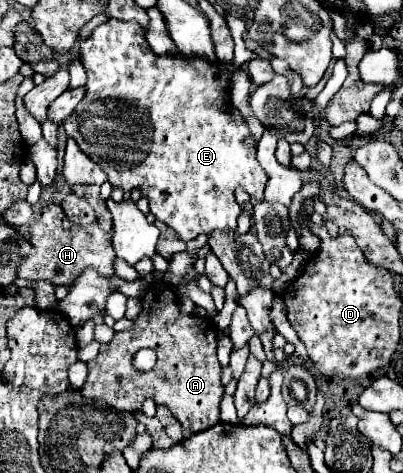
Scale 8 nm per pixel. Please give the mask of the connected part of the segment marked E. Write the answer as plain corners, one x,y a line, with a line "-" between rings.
110,19
108,23
104,25
98,25
90,37
86,41
82,41
80,49
78,49
78,57
80,57
80,63
84,65
86,69
86,95
84,99
76,105
74,113
62,123
64,125
64,131
68,137
72,137
74,141
78,141
80,149
94,161
102,167
102,171
108,175
108,181
112,183
112,187
120,187
124,193
130,193
132,189
136,187
142,187
142,193
144,197
150,199
150,213
160,219
162,223
166,223
168,227
172,228
182,241
190,241
198,235
208,235
210,231
216,231
216,229
236,229
236,219
240,215
240,205
236,203
234,199
234,189
238,185
242,185
248,195
256,197
256,199
262,199
262,193
264,193
264,185
268,181
268,175
264,173
264,169
260,167
258,159
256,159
256,139
252,137
248,125
246,125
246,119
244,117
234,117
232,115
232,109
230,109
230,101
226,101
226,97
230,97
230,71
224,67
224,63
220,61
208,61
204,57
192,57
192,55
156,55
150,45
146,43
144,39
144,29
140,27
140,23
136,21
120,21
120,19

